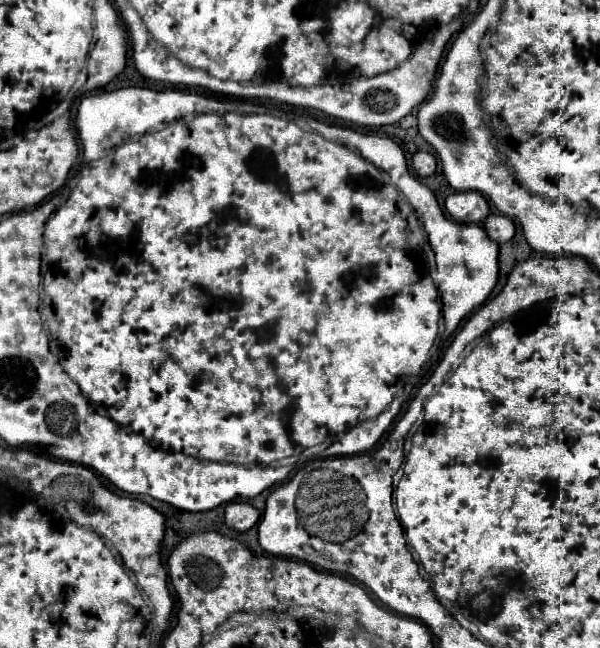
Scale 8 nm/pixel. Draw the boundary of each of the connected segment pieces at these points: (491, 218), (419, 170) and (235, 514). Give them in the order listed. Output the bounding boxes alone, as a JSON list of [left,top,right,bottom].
[[484,215,514,243],[412,151,436,177],[224,503,258,531]]

